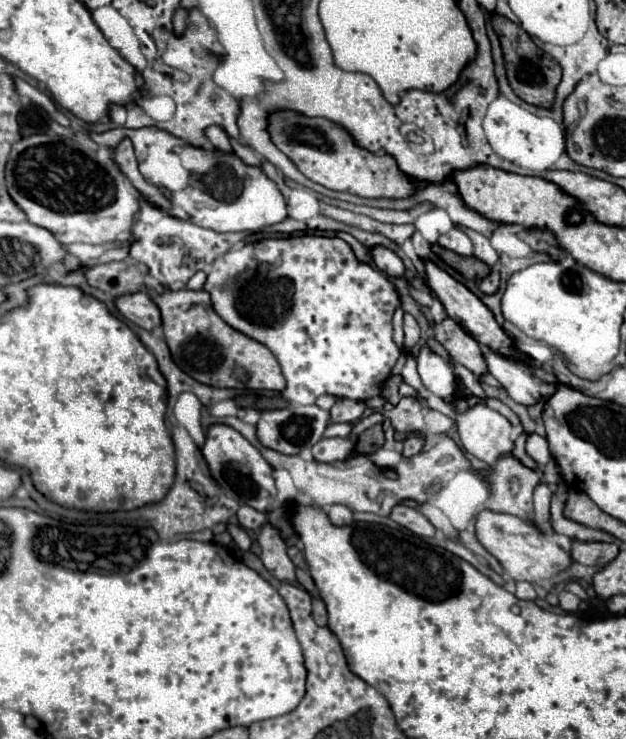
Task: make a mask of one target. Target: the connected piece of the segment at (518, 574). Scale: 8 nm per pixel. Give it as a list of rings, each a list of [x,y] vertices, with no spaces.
[[[483,509],[475,519],[475,535],[479,543],[503,565],[505,575],[511,577],[513,581],[537,583],[541,579],[549,579],[565,571],[571,563],[569,553],[561,549],[553,539],[543,535],[531,523],[509,513],[495,513],[495,511]]]

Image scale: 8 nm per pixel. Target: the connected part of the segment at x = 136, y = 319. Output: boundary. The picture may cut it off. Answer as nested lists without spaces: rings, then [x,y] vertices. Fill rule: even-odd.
[[[133,293],[133,295],[123,295],[117,299],[117,309],[123,317],[133,321],[135,325],[151,331],[155,327],[161,327],[161,313],[155,301],[145,293]]]

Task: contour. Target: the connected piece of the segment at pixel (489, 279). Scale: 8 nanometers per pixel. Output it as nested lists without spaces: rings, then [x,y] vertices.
[[[493,269],[481,283],[479,283],[479,289],[487,295],[493,295],[497,289],[499,289],[499,271]]]

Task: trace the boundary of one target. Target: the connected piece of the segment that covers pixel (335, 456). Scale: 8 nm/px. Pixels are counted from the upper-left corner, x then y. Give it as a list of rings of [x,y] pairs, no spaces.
[[[345,437],[345,439],[321,439],[319,443],[313,445],[313,457],[315,461],[321,463],[335,463],[335,461],[345,461],[355,449],[355,441]]]

